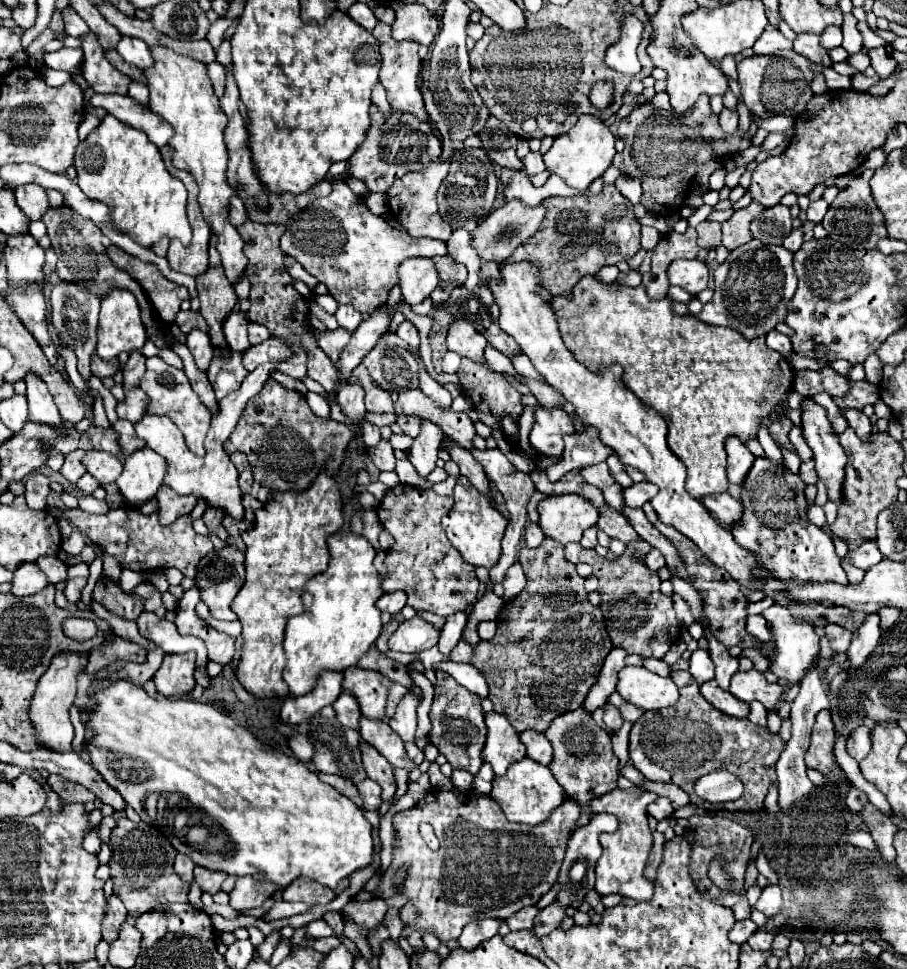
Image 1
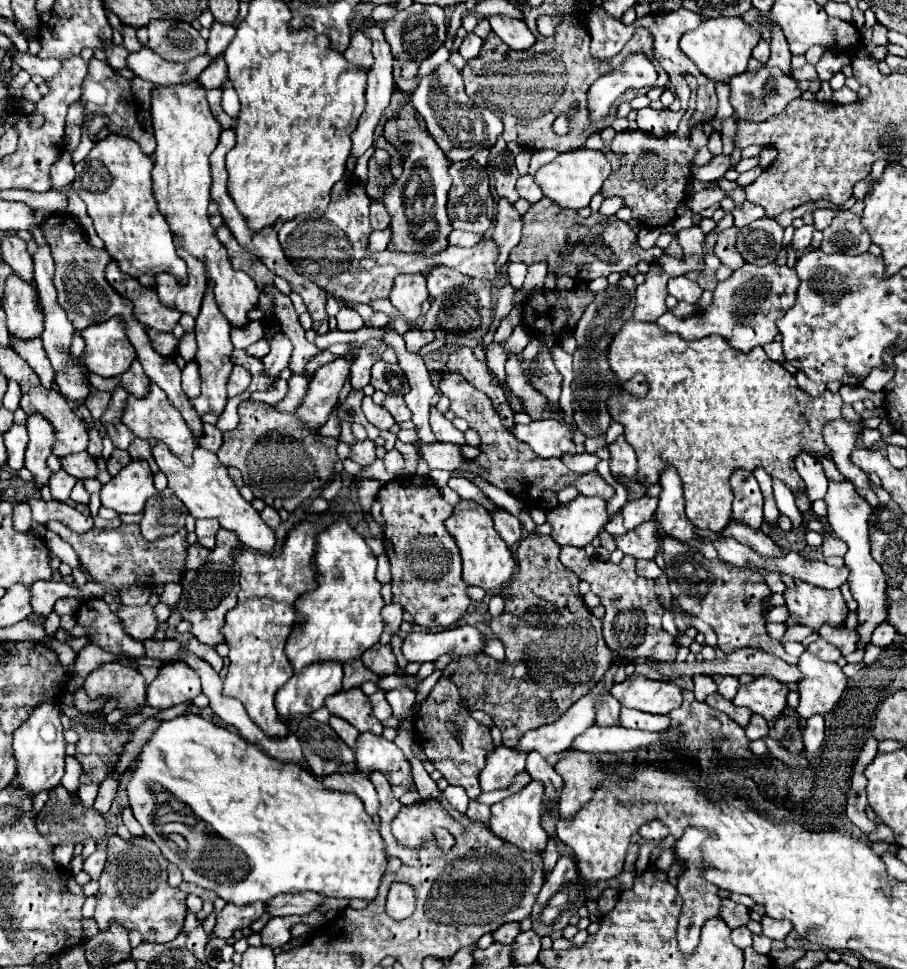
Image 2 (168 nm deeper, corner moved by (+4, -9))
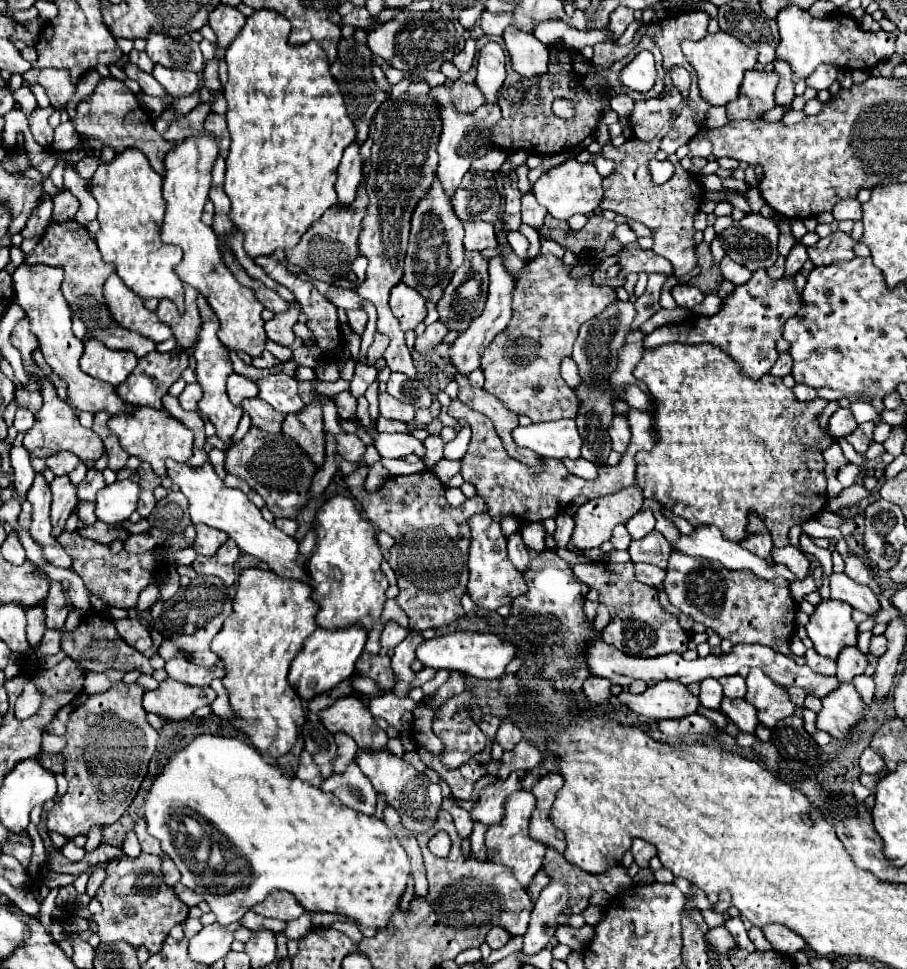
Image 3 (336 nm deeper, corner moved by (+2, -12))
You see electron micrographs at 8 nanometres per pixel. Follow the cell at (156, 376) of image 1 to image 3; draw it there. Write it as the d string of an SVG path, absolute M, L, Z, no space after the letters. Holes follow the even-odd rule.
M134 406L132 412L112 416L108 422L110 430L118 436L122 448L144 462L148 462L158 476L166 476L166 460L172 458L174 462L188 462L192 456L192 432L180 420L170 416L166 410L156 410L148 406Z

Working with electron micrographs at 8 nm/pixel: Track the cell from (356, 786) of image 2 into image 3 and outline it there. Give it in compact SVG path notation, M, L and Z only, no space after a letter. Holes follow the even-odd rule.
M354 762L342 774L334 774L326 778L320 788L324 792L334 792L338 800L350 806L352 810L370 816L376 812L376 790Z

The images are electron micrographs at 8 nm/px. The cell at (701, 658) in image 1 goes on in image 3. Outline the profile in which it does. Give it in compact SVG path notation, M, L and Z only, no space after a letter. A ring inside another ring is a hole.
M702 680L700 682L700 704L712 710L720 708L720 700L722 696L722 686L718 684L718 680Z

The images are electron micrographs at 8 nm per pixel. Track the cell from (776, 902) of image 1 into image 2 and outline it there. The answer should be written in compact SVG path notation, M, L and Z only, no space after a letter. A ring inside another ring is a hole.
M762 917L762 921L760 921L760 925L762 925L762 933L766 935L766 937L772 937L772 939L786 939L786 935L792 931L792 923L788 923L788 921L776 921L776 919L772 919L772 917Z

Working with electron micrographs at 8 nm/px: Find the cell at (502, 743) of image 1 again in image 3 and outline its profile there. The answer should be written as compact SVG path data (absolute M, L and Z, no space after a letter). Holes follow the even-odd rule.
M496 780L492 786L486 786L480 792L476 808L472 810L472 820L482 822L486 826L498 824L502 820L506 798L510 796L510 792L516 792L518 788L518 784L502 784L502 780Z

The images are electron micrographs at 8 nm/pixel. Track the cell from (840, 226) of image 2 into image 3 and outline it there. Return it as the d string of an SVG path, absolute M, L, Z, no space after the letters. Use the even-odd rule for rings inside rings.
M832 232L830 236L818 240L814 246L808 248L808 256L812 264L816 266L826 266L830 262L838 260L850 260L854 258L854 240L846 232Z

